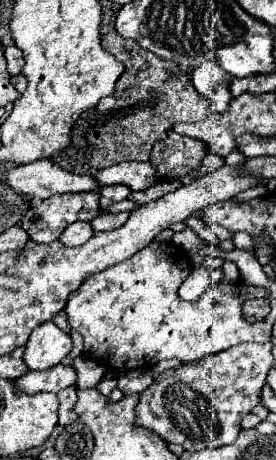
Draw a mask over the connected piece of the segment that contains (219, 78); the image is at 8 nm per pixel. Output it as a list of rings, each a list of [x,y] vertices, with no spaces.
[[[203,62],[197,66],[191,74],[195,90],[209,102],[211,112],[223,112],[231,102],[229,82],[233,76],[229,76],[217,62]]]

